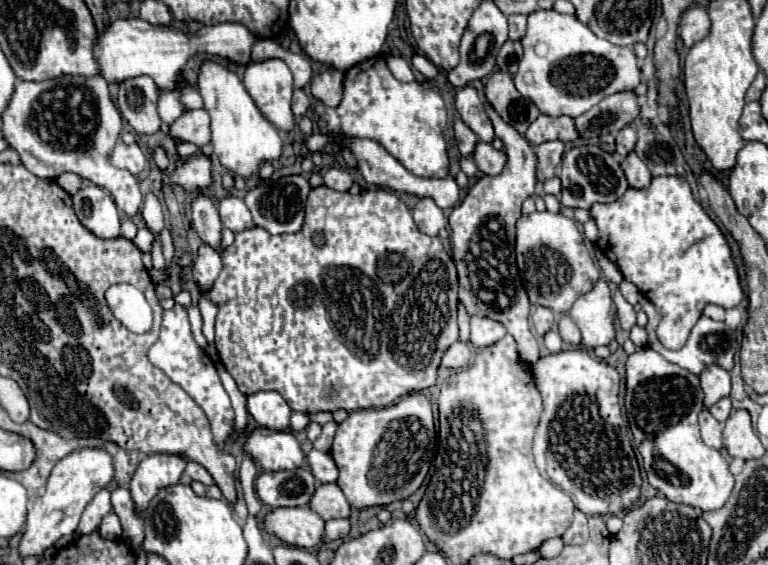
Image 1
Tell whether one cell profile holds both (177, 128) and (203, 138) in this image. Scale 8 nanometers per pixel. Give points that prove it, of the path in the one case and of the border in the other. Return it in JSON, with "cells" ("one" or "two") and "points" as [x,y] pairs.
{"cells":"one","points":[[187,133]]}

